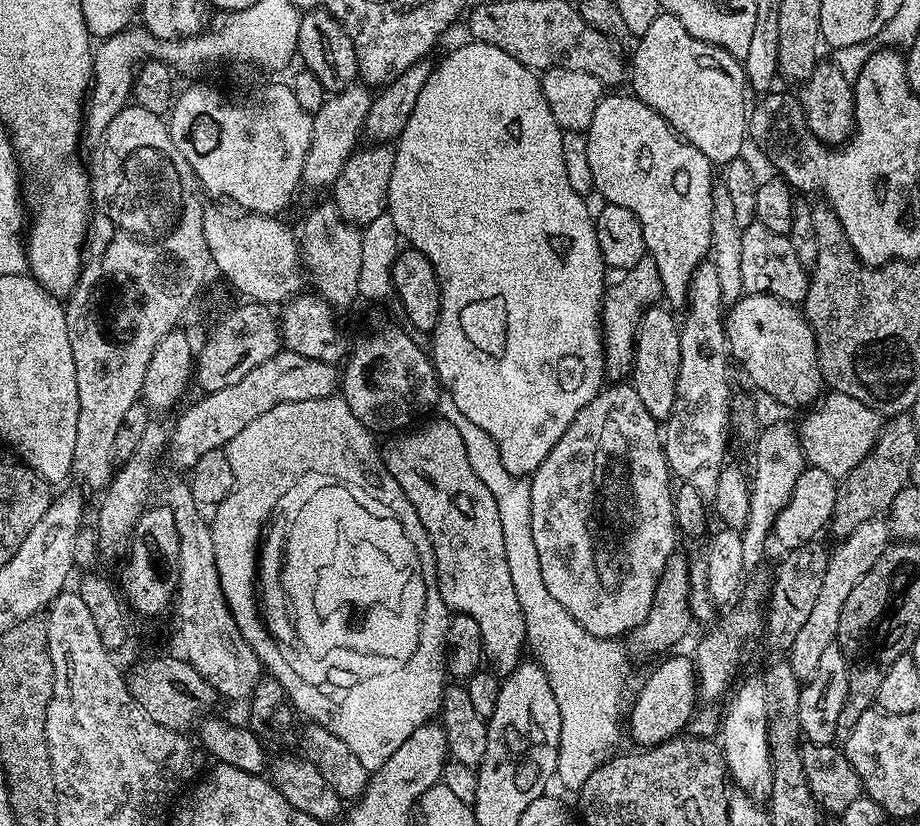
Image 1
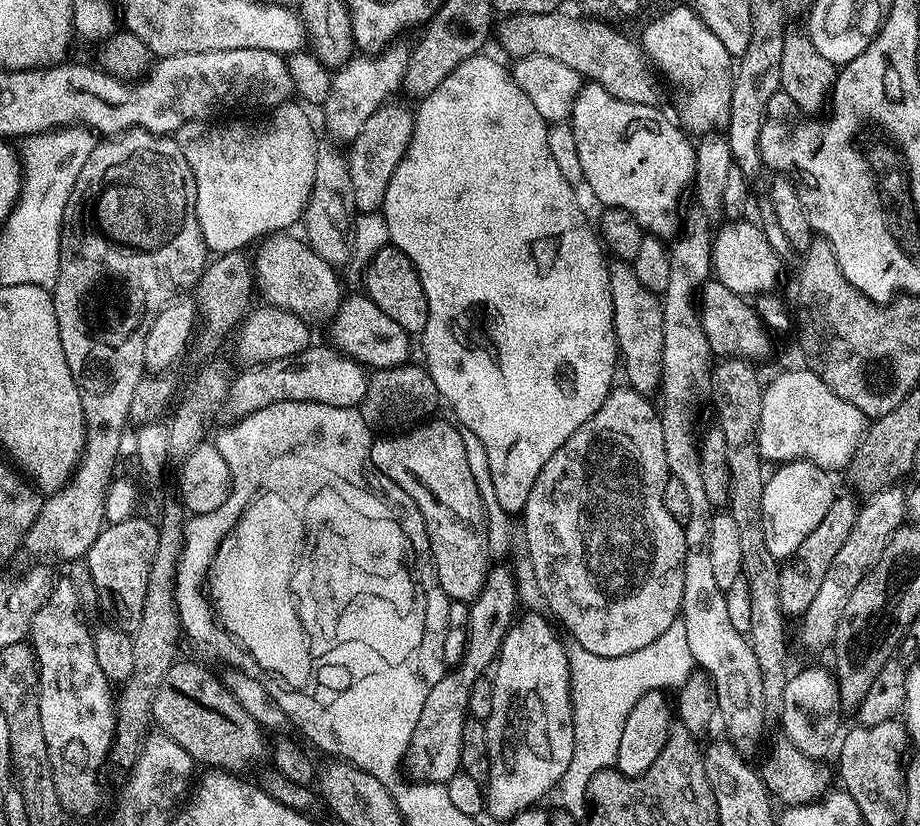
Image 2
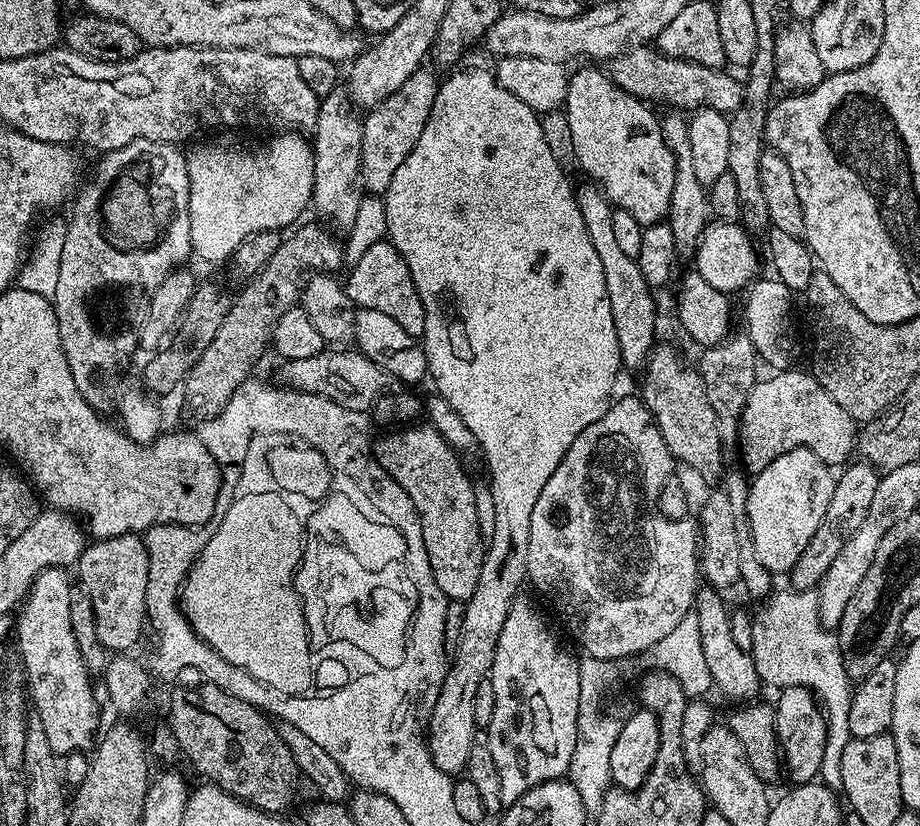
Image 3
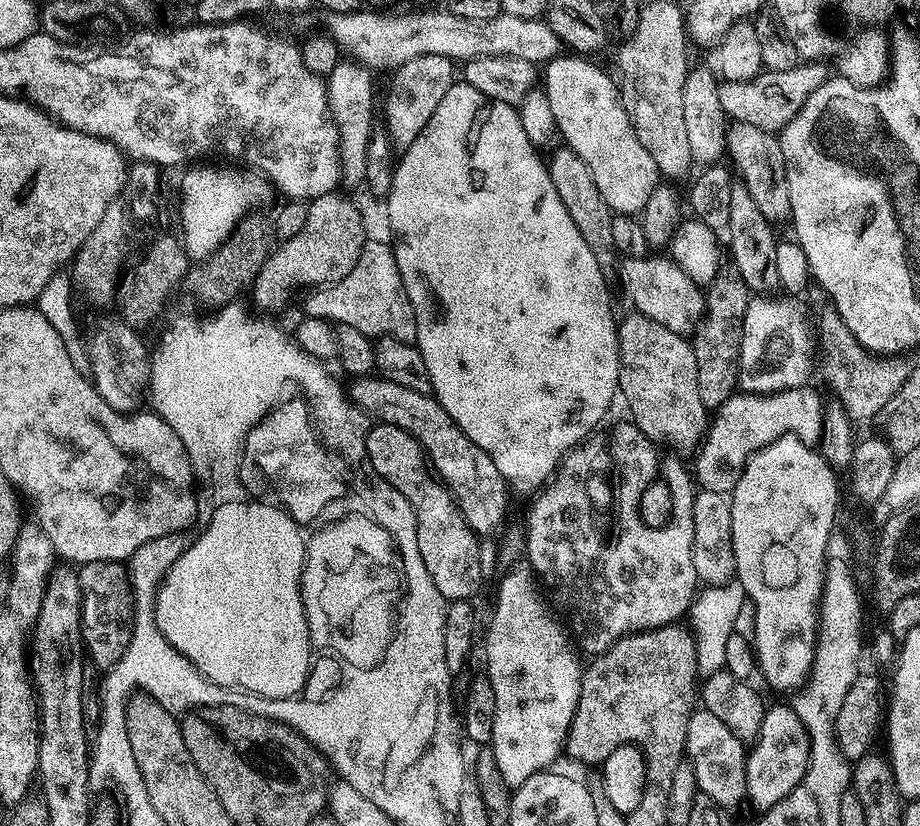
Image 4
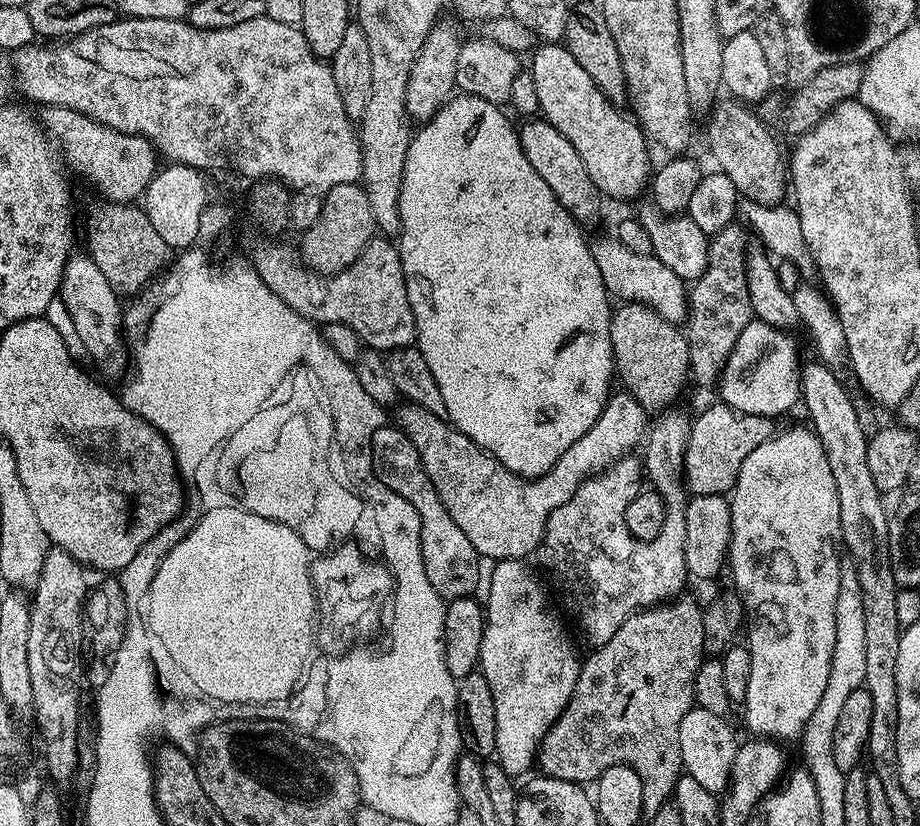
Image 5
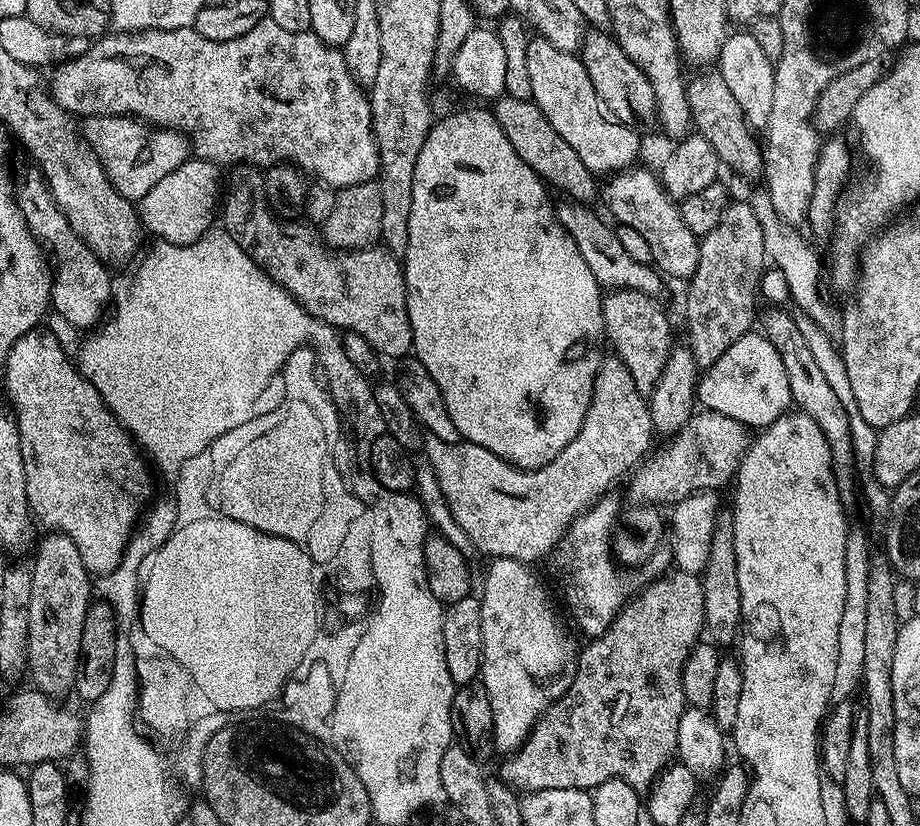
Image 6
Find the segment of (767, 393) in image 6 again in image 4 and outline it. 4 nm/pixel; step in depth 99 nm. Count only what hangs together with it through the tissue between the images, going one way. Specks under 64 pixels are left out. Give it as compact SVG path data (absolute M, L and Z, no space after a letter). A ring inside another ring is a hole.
M756 294L746 306L744 319L744 337L740 347L740 374L738 384L745 392L784 392L787 388L803 388L814 376L814 328L808 325L808 316L804 313L803 299L795 295Z

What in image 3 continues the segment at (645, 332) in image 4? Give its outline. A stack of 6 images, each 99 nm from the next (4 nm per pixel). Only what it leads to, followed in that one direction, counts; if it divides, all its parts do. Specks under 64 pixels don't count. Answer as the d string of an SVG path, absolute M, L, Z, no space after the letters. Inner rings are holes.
M662 344L653 347L648 363L642 369L644 385L638 391L639 395L652 415L652 423L665 439L673 461L685 460L706 483L712 484L716 479L717 483L725 471L726 459L726 453L720 447L718 418L714 418L699 371L693 365L691 368L670 345Z

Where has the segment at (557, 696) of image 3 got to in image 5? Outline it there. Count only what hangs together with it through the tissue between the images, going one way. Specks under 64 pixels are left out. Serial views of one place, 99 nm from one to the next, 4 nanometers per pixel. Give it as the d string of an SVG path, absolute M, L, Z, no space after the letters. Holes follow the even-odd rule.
M497 560L491 565L492 577L487 577L486 588L488 584L488 604L486 600L486 611L484 614L484 637L482 638L482 650L480 651L479 671L484 673L486 682L490 682L490 694L494 694L494 715L498 718L498 734L496 735L496 750L494 760L500 764L502 770L511 778L518 778L528 767L533 767L537 759L540 743L545 734L550 730L550 726L562 714L566 702L570 702L570 694L574 694L574 682L578 682L580 673L581 657L576 657L576 648L572 645L572 640L568 637L566 629L560 625L558 617L552 613L552 608L548 605L548 600L544 597L544 592L540 589L538 581L532 577L532 572L527 568L524 560Z

